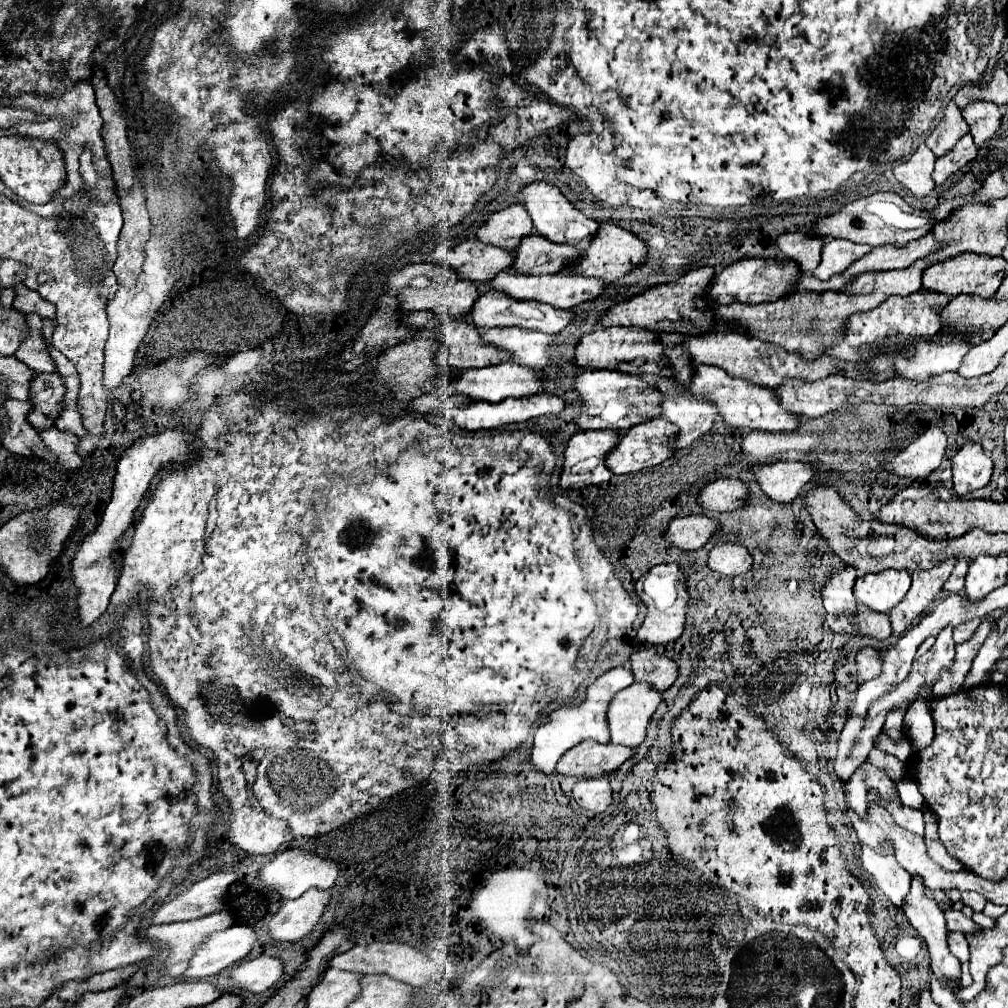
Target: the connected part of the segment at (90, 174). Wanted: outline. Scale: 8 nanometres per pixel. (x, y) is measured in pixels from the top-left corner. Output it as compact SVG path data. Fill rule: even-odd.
M85 151L81 155L81 175L83 175L85 183L89 183L89 185L93 185L97 181L97 171L95 171L95 167L91 163L91 151Z

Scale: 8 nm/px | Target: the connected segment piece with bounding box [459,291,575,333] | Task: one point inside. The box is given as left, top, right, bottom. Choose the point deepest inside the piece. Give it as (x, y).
(493, 309)

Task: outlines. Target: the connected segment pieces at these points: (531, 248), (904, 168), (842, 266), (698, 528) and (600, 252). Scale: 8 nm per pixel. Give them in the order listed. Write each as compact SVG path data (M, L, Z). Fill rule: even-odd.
M529 235L521 241L521 245L513 251L519 259L515 259L513 271L523 275L545 275L545 273L561 273L571 263L579 259L579 249L565 243L551 243L541 235Z
M919 145L917 151L913 153L913 157L909 161L905 161L903 165L897 165L893 169L895 179L903 187L907 187L913 195L927 197L935 189L935 183L931 179L935 159L937 157L931 155L931 151L929 151L927 145Z
M829 239L823 247L821 263L813 271L813 275L823 281L831 279L833 275L841 275L843 271L847 271L847 267L851 267L851 263L855 263L855 259L861 259L871 249L873 249L871 245L857 245L843 239Z
M707 515L677 517L669 523L667 541L685 551L697 551L705 547L721 529L721 523Z
M601 223L599 235L591 239L589 247L583 249L581 259L569 269L577 275L587 275L587 277L591 275L591 277L599 277L599 279L605 279L607 283L611 283L615 279L625 277L629 271L633 271L639 263L643 263L645 257L647 257L647 245L643 239L635 237L633 233L629 233L617 225Z

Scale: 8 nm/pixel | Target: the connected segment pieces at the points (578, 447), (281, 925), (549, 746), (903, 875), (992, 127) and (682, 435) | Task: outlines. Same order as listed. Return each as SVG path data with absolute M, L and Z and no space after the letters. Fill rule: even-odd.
M611 429L575 433L565 449L561 487L581 489L609 481L613 473L605 465L605 455L613 451L615 443L619 443L619 435Z
M309 889L301 897L285 901L269 923L269 935L277 941L297 941L309 935L329 905L329 891Z
M619 665L611 671L607 671L605 675L601 675L589 689L587 689L587 697L583 701L579 701L575 707L561 707L557 711L553 711L549 715L549 721L539 725L535 731L535 745L533 745L533 755L531 761L535 765L537 771L549 775L555 771L557 761L561 759L561 755L571 749L573 745L585 741L585 739L593 739L599 743L609 743L609 727L607 727L607 707L613 699L615 693L619 693L623 687L629 687L631 683L635 683L633 671L627 669L625 665Z
M863 845L861 861L865 871L875 877L877 887L897 909L901 909L911 885L911 875L903 867L899 867L893 855L877 855L877 851L867 845Z
M969 103L963 109L963 119L967 121L973 141L981 145L1001 127L1001 111L993 103Z
M689 393L667 397L661 403L661 409L661 417L679 427L679 437L673 441L677 451L685 451L693 441L709 433L719 417L717 407L709 399L695 399Z

